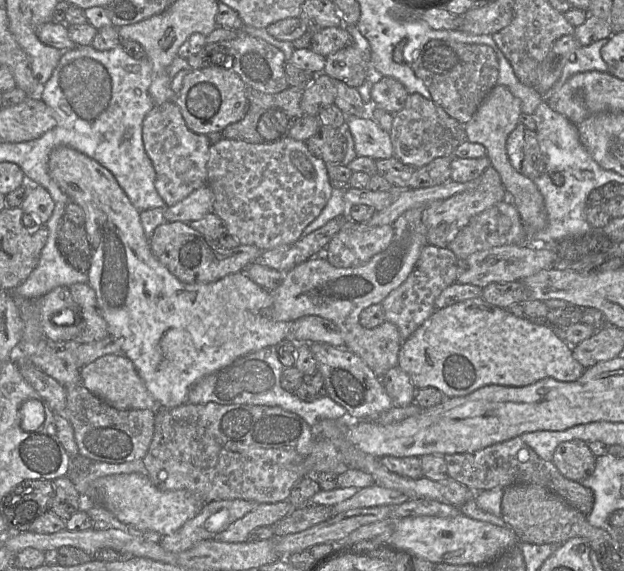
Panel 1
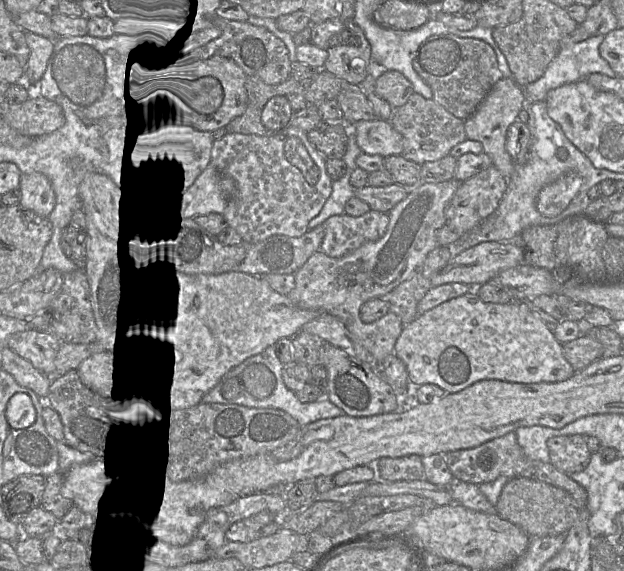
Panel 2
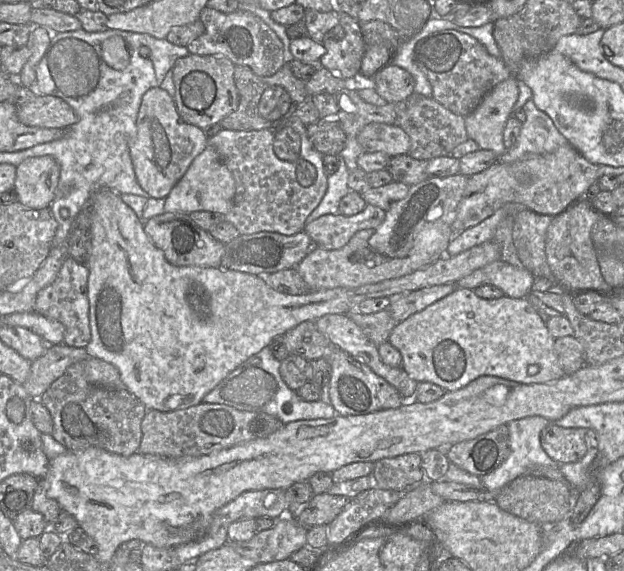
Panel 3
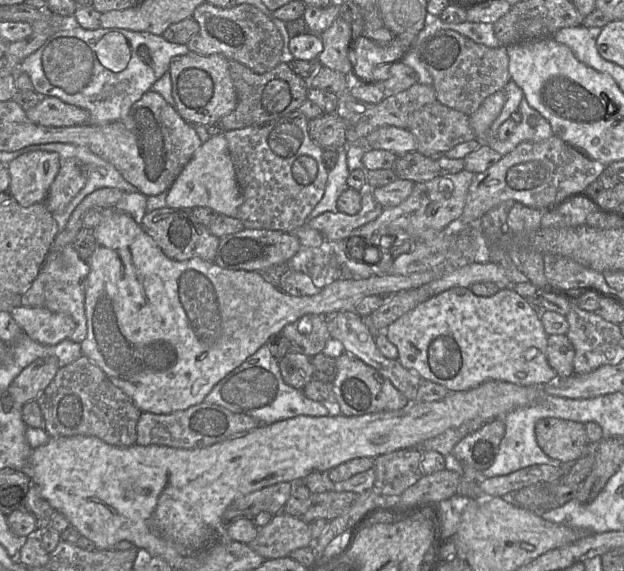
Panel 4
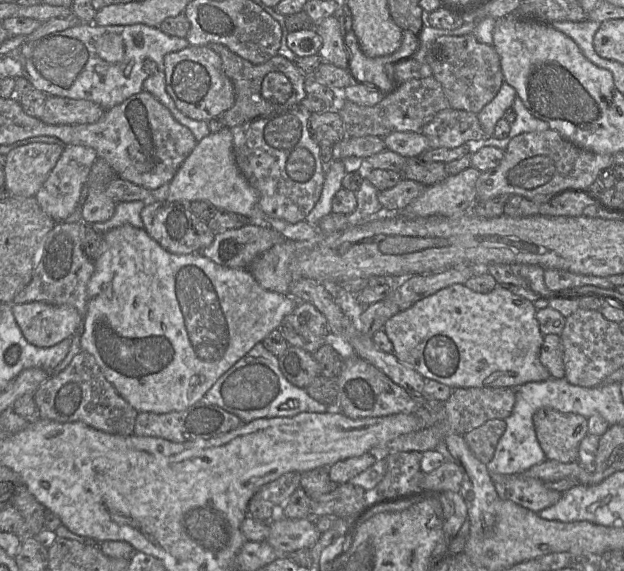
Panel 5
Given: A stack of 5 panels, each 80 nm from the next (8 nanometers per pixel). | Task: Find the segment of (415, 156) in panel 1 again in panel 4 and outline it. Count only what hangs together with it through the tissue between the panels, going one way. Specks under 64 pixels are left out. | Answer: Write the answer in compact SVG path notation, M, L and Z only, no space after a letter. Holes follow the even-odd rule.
M438 101L415 112L407 129L417 141L417 152L426 157L439 157L463 142L476 139L469 116Z

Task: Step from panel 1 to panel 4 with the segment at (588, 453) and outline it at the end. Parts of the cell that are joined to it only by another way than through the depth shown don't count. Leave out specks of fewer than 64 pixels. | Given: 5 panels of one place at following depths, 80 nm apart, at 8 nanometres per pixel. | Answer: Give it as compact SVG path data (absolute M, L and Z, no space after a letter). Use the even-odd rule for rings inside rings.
M555 417L541 418L535 425L536 440L550 458L573 464L589 451L585 424Z

